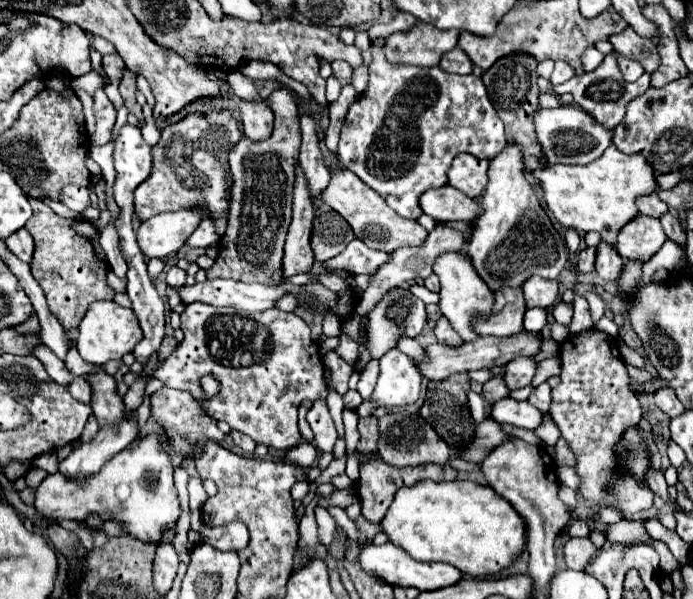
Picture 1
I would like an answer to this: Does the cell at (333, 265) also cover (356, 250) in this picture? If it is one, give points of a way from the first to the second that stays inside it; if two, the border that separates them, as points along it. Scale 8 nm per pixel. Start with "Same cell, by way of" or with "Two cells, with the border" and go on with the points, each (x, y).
Same cell, by way of (345, 258)

